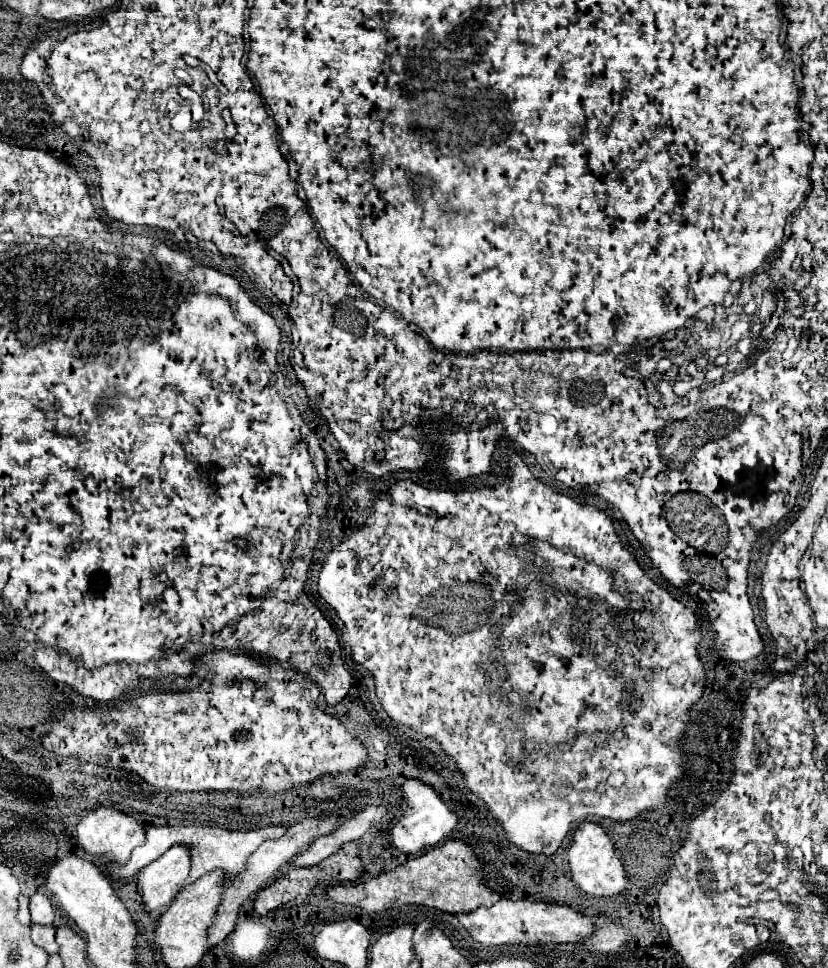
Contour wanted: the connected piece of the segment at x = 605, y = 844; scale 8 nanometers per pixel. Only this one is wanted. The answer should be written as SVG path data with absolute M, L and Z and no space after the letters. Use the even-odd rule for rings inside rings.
M585 822L577 828L577 832L573 836L573 844L567 852L567 860L569 860L569 868L571 868L575 884L589 896L605 896L607 898L607 896L619 894L625 888L627 878L625 878L623 864L619 862L609 836L597 824Z

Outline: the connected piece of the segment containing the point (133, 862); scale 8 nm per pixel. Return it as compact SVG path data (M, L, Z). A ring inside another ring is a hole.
M159 826L159 828L149 828L145 832L145 844L137 846L131 852L131 858L125 866L107 866L109 874L119 880L119 878L133 878L143 866L151 864L153 860L157 860L163 852L167 852L171 846L181 844L189 848L191 854L191 874L187 878L187 884L197 880L199 876L211 872L211 870L223 870L223 880L229 882L237 876L239 870L243 870L243 864L247 862L247 856L251 852L255 852L255 848L259 848L259 844L263 844L269 838L279 838L283 836L287 828L283 826L267 826L267 828L259 828L259 830L249 830L249 832L229 832L229 830L221 830L221 828L209 828L209 826Z

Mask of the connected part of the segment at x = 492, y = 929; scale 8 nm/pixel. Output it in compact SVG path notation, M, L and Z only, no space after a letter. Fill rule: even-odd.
M501 898L497 904L477 908L475 912L455 914L459 924L471 934L471 938L487 948L505 946L505 944L549 944L549 942L579 942L593 932L593 922L581 912L569 906L531 902L531 900L507 900Z

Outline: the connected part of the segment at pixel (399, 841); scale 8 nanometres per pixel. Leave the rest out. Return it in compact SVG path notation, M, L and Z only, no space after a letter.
M407 780L403 784L403 788L401 788L401 794L403 794L405 810L399 816L397 824L393 824L389 828L389 838L391 838L393 848L397 848L403 854L415 854L415 852L421 852L421 850L425 850L429 846L439 844L443 838L447 838L449 832L455 830L455 826L459 822L457 816L437 796L437 792L431 786L423 784L421 780Z

